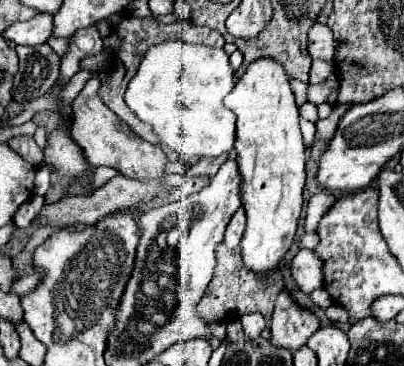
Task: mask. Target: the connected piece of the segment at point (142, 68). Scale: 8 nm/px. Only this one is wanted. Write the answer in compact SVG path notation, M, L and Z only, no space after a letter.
M167 40L151 46L125 90L127 106L149 124L159 140L181 156L219 156L233 150L235 114L223 104L235 78L229 54L221 48Z

